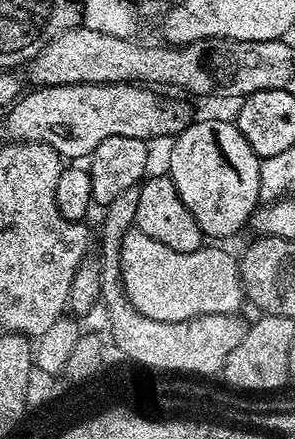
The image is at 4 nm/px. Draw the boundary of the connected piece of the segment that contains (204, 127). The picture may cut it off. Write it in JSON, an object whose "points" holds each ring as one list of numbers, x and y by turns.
{"points":[[191,120,184,132,173,138,168,176,174,180,184,207,192,211,203,234,230,237,251,224,260,205,260,167,262,162,252,151,248,139,233,120]]}

